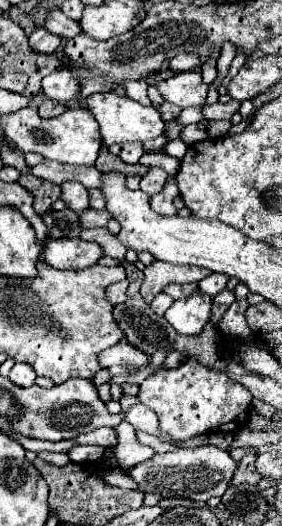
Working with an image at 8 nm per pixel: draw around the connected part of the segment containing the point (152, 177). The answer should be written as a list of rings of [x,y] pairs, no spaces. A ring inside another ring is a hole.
[[[150,167],[149,173],[140,181],[140,189],[141,191],[145,191],[149,197],[153,197],[153,195],[157,195],[157,193],[163,191],[163,187],[167,183],[167,177],[169,175],[162,168]]]

